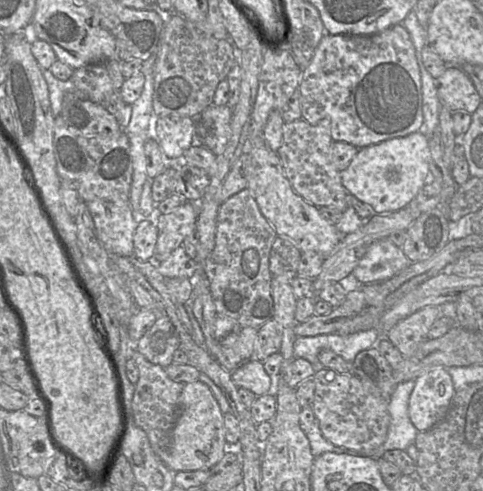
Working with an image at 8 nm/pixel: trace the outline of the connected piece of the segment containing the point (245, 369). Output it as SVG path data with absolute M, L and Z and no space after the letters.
M252 358L231 373L235 385L252 391L257 397L267 394L271 387L270 375L265 371L263 361Z

